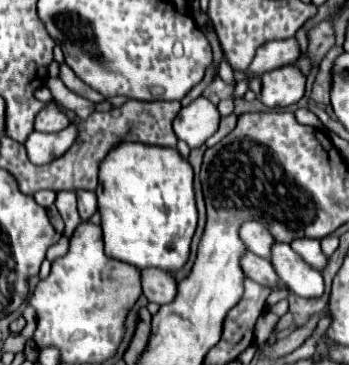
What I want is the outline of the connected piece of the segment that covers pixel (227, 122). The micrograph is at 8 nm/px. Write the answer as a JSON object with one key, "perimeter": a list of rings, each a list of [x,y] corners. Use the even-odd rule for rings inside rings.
{"perimeter":[[[228,115],[228,117],[222,117],[220,119],[220,127],[218,127],[218,131],[212,135],[212,137],[208,137],[208,141],[206,141],[206,147],[214,147],[222,137],[226,137],[232,129],[234,129],[234,125],[236,125],[236,115]]]}

